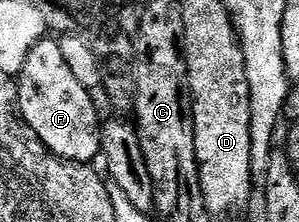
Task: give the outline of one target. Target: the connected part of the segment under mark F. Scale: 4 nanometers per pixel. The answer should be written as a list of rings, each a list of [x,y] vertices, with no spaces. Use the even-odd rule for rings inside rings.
[[[46,36],[30,52],[26,64],[20,69],[18,75],[20,87],[19,117],[25,126],[32,129],[36,141],[42,143],[51,154],[57,154],[65,162],[95,163],[101,157],[100,132],[102,117],[96,111],[96,102],[93,91],[82,88],[78,80],[71,74],[66,59],[62,56],[62,48],[55,37]]]

